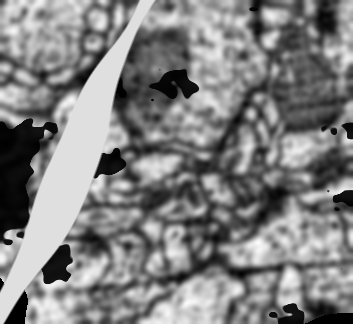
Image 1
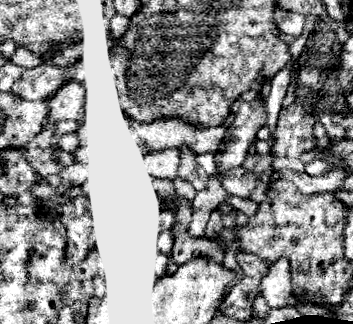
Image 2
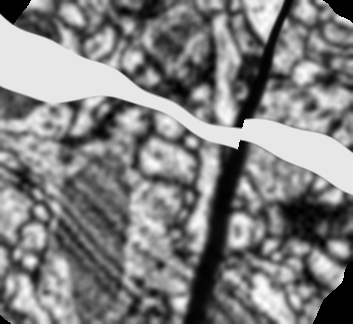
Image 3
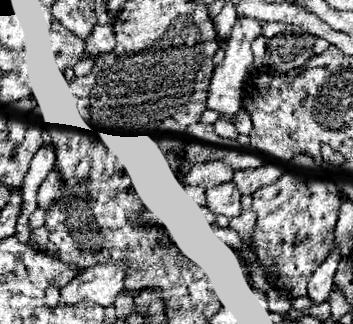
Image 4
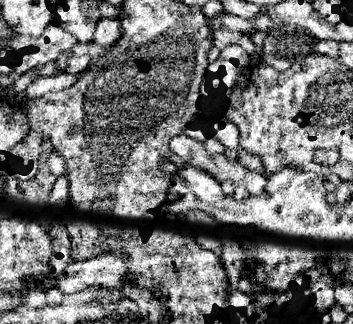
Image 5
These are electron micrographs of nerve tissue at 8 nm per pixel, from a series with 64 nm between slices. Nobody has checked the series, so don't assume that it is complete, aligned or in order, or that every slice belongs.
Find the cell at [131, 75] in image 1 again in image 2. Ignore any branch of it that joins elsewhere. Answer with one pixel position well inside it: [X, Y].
[193, 51]

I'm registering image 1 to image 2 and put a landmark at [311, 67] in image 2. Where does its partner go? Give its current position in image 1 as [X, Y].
[296, 79]

